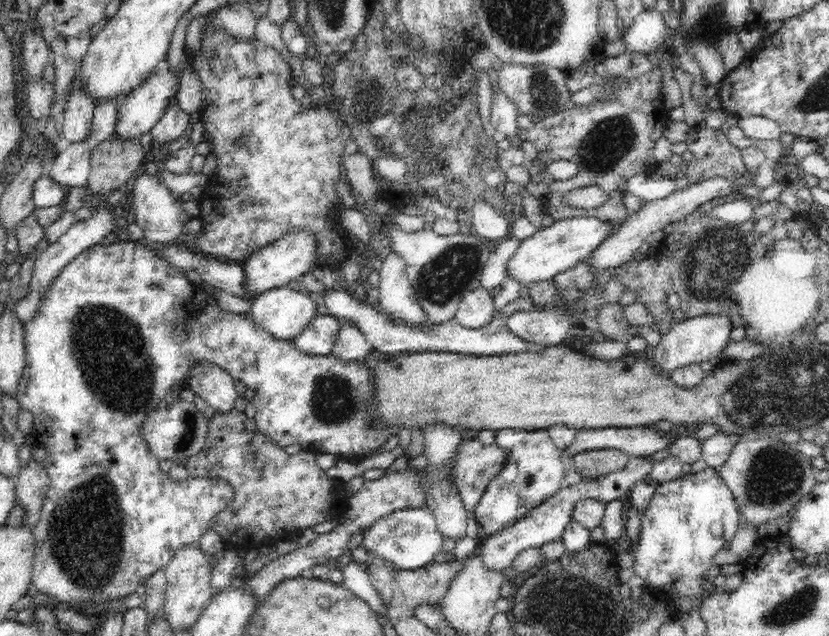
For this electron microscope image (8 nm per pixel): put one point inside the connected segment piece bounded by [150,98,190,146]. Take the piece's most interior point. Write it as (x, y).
(174, 124)

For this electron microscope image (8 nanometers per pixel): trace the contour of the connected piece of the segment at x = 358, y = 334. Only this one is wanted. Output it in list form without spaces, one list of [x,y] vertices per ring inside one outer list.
[[[348,325],[339,330],[334,341],[331,355],[338,360],[363,360],[372,346],[362,331],[355,325]]]

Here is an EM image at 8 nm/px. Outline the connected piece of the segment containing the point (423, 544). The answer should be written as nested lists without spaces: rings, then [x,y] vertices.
[[[427,506],[392,511],[364,530],[358,539],[365,549],[395,564],[400,570],[422,568],[432,563],[434,556],[442,552],[442,540],[444,537],[439,531],[434,513]]]

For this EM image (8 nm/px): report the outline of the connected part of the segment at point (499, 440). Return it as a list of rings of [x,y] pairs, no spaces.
[[[502,429],[495,431],[495,443],[506,453],[503,469],[487,484],[482,498],[475,505],[474,515],[481,526],[479,541],[500,532],[529,510],[564,488],[565,468],[562,453],[554,445],[547,429]]]

